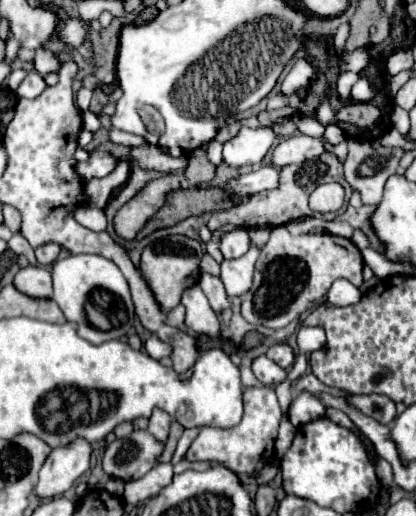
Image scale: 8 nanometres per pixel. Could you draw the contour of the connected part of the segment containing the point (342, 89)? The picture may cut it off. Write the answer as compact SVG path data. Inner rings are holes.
M342 72L337 81L337 92L342 100L350 98L350 86L359 80L359 74L355 72Z

